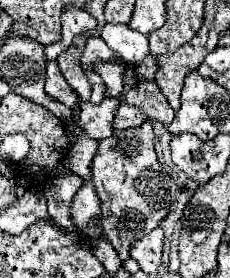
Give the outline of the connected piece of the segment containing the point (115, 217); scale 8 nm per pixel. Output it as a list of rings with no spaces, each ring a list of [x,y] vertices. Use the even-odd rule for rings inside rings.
[[[149,120],[137,128],[115,130],[111,138],[99,142],[93,158],[93,184],[101,200],[103,236],[111,242],[121,260],[129,258],[131,242],[151,232],[169,214],[183,212],[199,188],[199,184],[175,164],[157,160],[153,138],[153,124]]]

